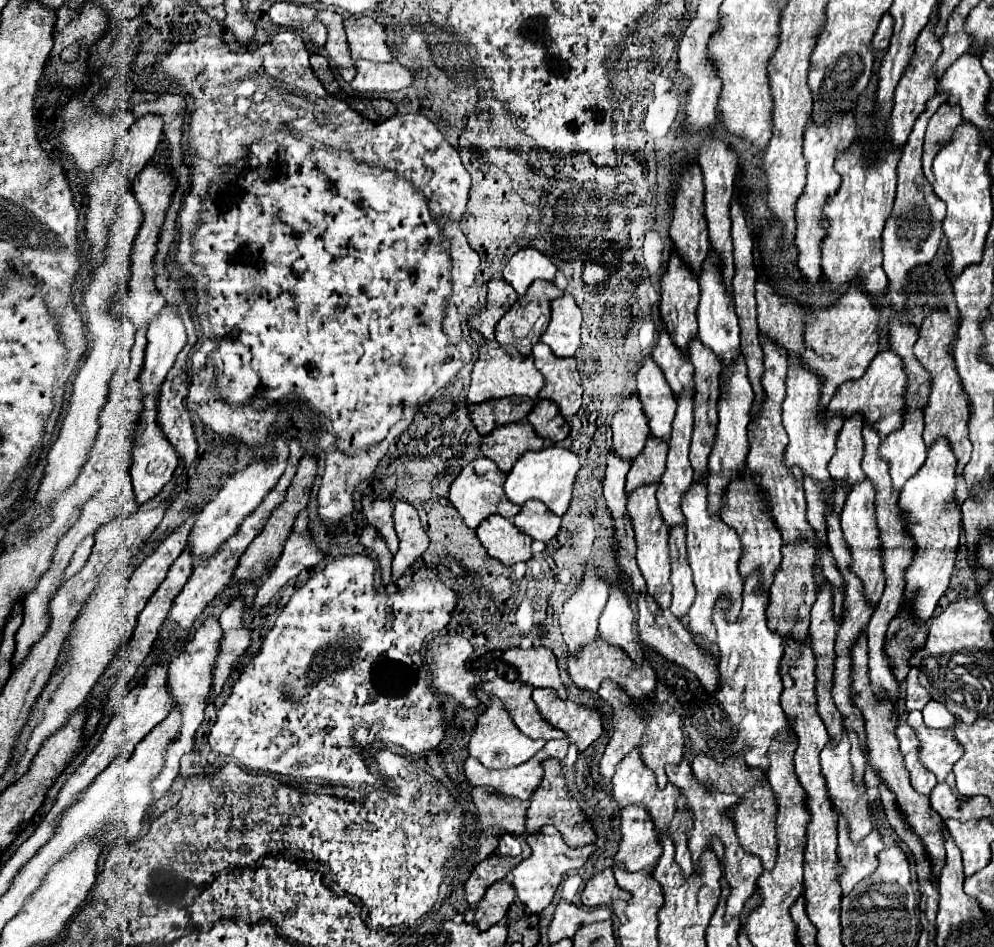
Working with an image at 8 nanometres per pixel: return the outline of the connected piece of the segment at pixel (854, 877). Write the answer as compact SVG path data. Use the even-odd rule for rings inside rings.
M843 819L839 823L839 829L841 831L837 853L839 853L839 867L843 867L843 873L837 877L837 881L845 895L851 893L861 879L869 877L877 869L877 853L883 849L883 843L875 831L869 833L859 845L851 843Z

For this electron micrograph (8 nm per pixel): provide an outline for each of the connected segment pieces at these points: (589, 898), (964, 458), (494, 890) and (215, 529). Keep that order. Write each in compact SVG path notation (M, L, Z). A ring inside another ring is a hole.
M603 869L601 873L593 875L581 893L581 901L587 907L609 905L613 899L629 899L629 897L631 895L615 883L613 869Z
M935 311L931 313L921 329L919 329L919 339L913 347L913 353L917 357L917 361L929 371L931 375L931 393L929 393L929 401L923 409L925 415L925 433L923 433L923 441L927 445L927 449L931 449L931 445L937 439L947 439L955 457L957 457L957 489L955 489L955 503L957 507L961 507L961 503L967 499L967 485L963 479L963 467L967 465L969 457L971 457L971 441L967 437L967 419L969 419L969 401L965 399L965 393L961 389L961 379L957 377L957 369L955 369L955 361L951 355L951 349L947 345L951 345L953 337L955 337L955 329L957 329L957 319L949 317L949 313L945 311Z
M507 881L493 883L491 889L485 893L485 897L475 907L473 923L481 931L487 931L491 925L499 923L507 915L513 899L515 899L515 891L511 889L511 885Z
M279 437L275 439L275 459L271 465L265 465L265 463L253 463L249 465L245 471L233 475L231 479L227 479L225 487L217 493L217 497L205 505L205 509L197 515L197 521L187 537L187 547L191 551L191 557L203 557L203 559L209 559L213 557L221 545L233 537L233 533L237 533L241 521L253 513L261 501L265 499L265 495L277 485L279 477L283 475L285 471L285 465L287 465L287 457L289 457L289 449L287 449L287 443Z

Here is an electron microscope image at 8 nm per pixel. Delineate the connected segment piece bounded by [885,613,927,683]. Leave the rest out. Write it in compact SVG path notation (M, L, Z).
M899 613L889 623L885 635L885 655L889 657L889 661L893 661L893 673L897 673L899 683L907 677L911 669L909 665L911 651L923 647L925 639L927 639L927 627L913 625L907 619L907 613Z

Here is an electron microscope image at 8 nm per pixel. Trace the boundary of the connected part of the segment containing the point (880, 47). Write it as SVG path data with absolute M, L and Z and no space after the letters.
M885 13L877 25L877 31L873 35L873 49L875 51L885 51L889 47L889 39L891 39L891 31L893 31L893 19L889 13Z

